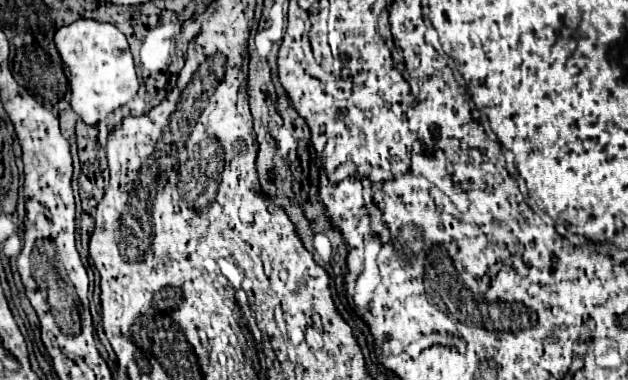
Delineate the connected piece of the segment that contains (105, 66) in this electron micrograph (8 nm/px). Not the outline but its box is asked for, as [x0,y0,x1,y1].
[54,18,138,124]

